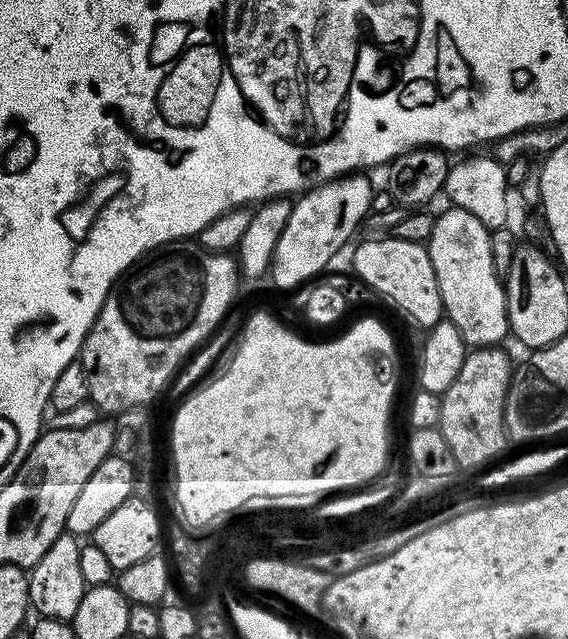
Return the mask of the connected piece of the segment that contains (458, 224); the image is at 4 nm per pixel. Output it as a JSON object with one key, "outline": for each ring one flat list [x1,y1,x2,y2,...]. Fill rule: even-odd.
{"outline":[[451,206,450,211,446,211,441,216,440,214,434,220,434,228,430,234,428,240,428,250,430,252,430,260,432,261,432,269,436,273,436,281,440,285,440,297,442,298,442,305,444,308,445,318,449,319,450,322,455,323,460,329,462,334,462,340,467,343,471,348,479,349,481,347,493,347,495,345,501,344,502,338,507,338,508,332,510,330,510,322,506,316,506,288,504,286,503,280,498,275,496,269,493,265,493,253,492,245,490,244,491,230,486,228,476,216,472,213,466,212,463,208]]}

